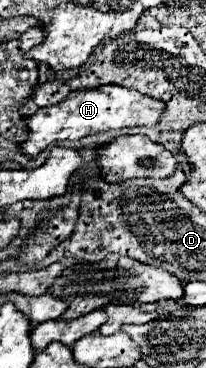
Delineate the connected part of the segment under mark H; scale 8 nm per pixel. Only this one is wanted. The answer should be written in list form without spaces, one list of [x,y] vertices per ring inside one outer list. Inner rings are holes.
[[[104,85],[98,89],[78,89],[70,93],[62,103],[42,107],[34,115],[26,117],[28,139],[20,147],[24,155],[36,157],[54,141],[66,141],[66,139],[76,141],[100,131],[112,131],[112,129],[134,127],[134,125],[156,127],[164,111],[166,111],[166,103],[162,103],[160,99],[150,99],[148,95],[142,95],[134,89],[126,89],[118,85]]]

